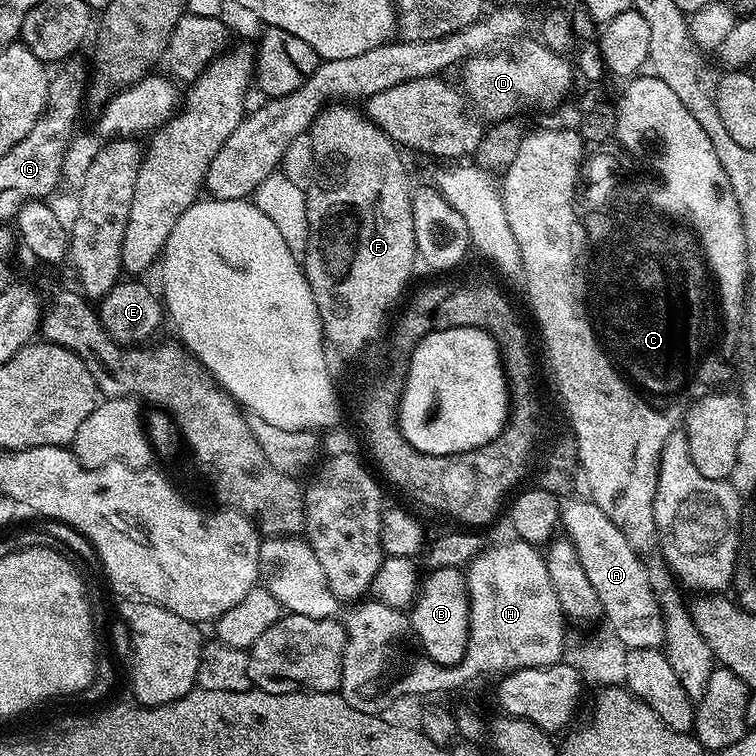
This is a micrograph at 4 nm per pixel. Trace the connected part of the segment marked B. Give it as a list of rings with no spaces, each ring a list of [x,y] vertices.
[[[433,568],[423,577],[422,583],[420,585],[420,591],[410,609],[410,628],[411,631],[416,631],[416,636],[420,639],[420,644],[424,647],[423,655],[429,660],[438,662],[442,666],[454,666],[459,660],[464,657],[466,650],[468,649],[468,634],[472,627],[472,611],[468,605],[468,581],[466,579],[465,573],[461,571],[460,568]]]

